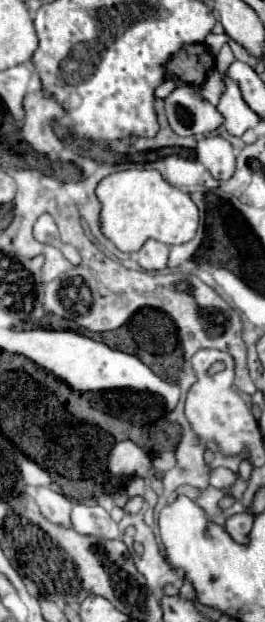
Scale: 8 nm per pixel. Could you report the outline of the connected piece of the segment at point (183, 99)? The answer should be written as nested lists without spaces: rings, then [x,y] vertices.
[[[182,85],[164,99],[164,109],[170,127],[178,135],[204,135],[216,131],[224,119],[222,113],[210,105],[198,89]]]

